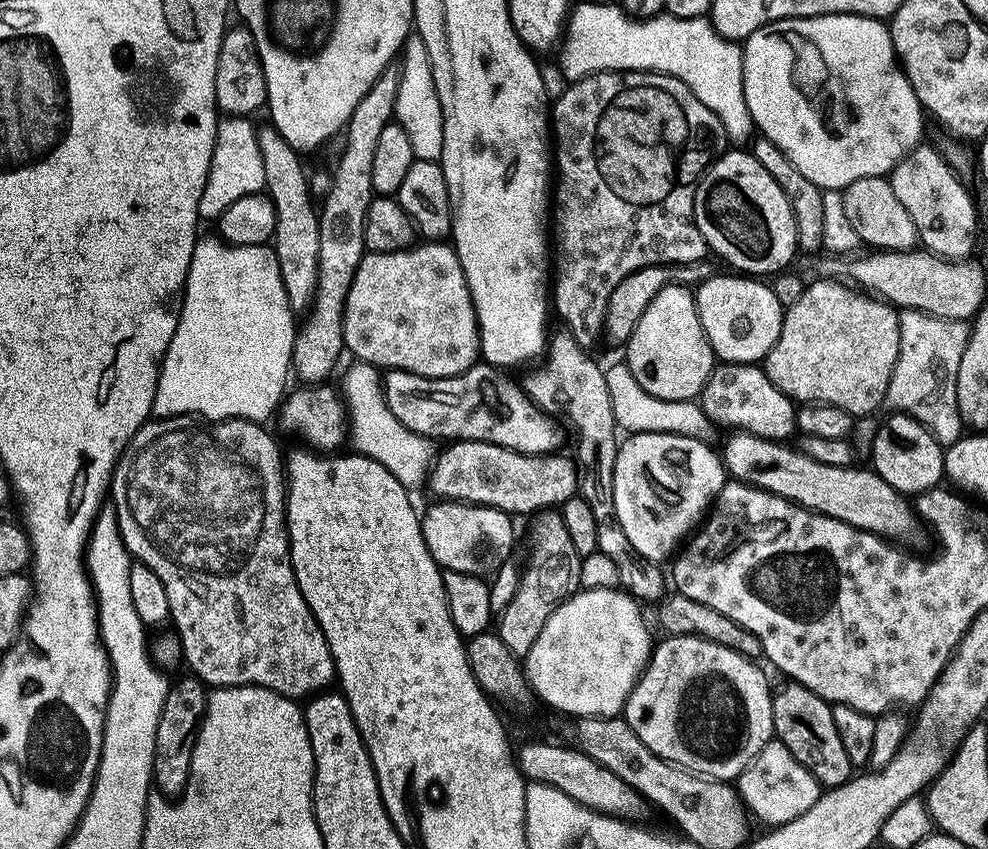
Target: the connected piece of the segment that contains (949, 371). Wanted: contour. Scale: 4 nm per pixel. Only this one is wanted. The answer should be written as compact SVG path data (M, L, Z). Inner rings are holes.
M900 312L900 357L890 382L886 401L893 413L912 416L931 430L938 429L940 444L958 443L966 432L962 414L958 410L958 369L966 354L970 328L962 321L948 321L929 313Z

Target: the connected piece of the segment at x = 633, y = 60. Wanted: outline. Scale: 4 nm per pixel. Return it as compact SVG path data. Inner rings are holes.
M592 4L578 5L571 11L564 46L567 50L560 62L560 69L567 83L573 84L602 72L656 72L678 78L696 98L722 122L729 143L736 146L747 145L756 134L753 116L749 112L745 98L744 51L743 47L728 42L719 29L705 17L678 19L669 14L661 14L649 20L629 16L619 5ZM592 42L592 48L584 48Z

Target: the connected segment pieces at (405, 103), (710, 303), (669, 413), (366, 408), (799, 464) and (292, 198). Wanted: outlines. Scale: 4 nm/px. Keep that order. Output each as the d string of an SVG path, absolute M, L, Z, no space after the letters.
M419 38L409 39L402 52L402 86L398 90L396 120L410 134L410 143L414 146L417 160L439 161L442 158L444 141L444 119L442 106L438 102L438 90L434 86L434 74L430 66L430 54Z
M713 275L695 293L698 312L717 359L723 363L763 363L781 337L786 311L779 296L763 281L746 276Z
M619 362L618 365L608 368L606 371L608 388L610 390L610 398L612 400L612 408L614 408L614 416L617 427L625 433L636 435L644 433L664 433L670 435L678 435L682 437L690 437L703 441L711 439L713 422L707 417L703 408L695 401L691 402L666 402L650 396L643 390L642 386L636 382L628 365Z
M355 363L344 380L342 392L350 417L350 442L352 446L354 444L353 451L390 470L390 474L398 478L403 488L423 489L429 483L429 476L437 460L437 445L432 440L408 430L391 413L384 396L381 371L370 364Z
M737 431L728 440L728 445L722 449L722 459L727 468L727 475L733 481L741 484L750 484L754 488L760 488L775 496L805 508L808 512L817 512L819 516L834 518L838 522L846 522L863 532L869 532L875 536L883 536L889 542L904 542L907 536L916 532L917 513L913 505L900 494L894 486L890 486L880 477L875 470L853 466L850 468L839 468L838 466L822 466L822 462L814 462L806 453L790 447L787 443L774 440L764 440L762 437L752 436L748 432Z
M271 124L257 129L260 152L264 162L267 195L272 200L277 216L276 230L272 241L277 267L282 270L283 283L294 312L302 314L315 301L317 284L320 281L321 230L319 213L314 212L311 185L301 160L282 134Z

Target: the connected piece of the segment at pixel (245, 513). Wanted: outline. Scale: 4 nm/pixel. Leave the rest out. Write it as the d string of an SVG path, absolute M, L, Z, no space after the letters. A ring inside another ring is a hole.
M176 417L172 420L149 421L139 431L136 444L131 445L121 456L112 476L110 498L112 502L120 498L120 482L130 482L130 506L125 507L121 515L126 526L121 527L120 532L133 561L139 562L143 556L172 556L172 560L176 560L176 576L180 576L180 596L176 596L176 592L168 592L168 601L172 607L170 620L171 623L176 623L175 631L182 647L182 656L186 664L188 660L189 666L192 667L191 675L213 689L268 688L288 700L304 702L317 694L329 691L337 683L338 677L330 646L294 578L288 580L288 616L284 613L284 568L286 572L286 561L291 559L287 509L271 505L270 480L274 476L276 488L287 491L286 460L280 449L270 448L272 436L266 431L268 430L263 425L250 423L248 420L209 422L195 417Z

